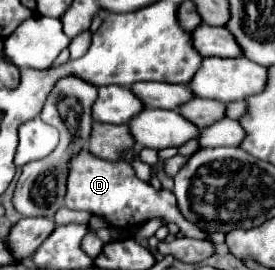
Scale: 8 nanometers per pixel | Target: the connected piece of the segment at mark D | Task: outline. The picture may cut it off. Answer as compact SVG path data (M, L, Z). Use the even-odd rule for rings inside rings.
M83 149L71 165L69 173L69 183L67 183L67 197L65 205L69 209L79 209L79 211L89 211L93 215L103 215L107 217L109 225L119 227L119 229L131 229L135 225L141 225L153 217L161 217L165 223L177 223L181 233L185 237L193 239L207 239L205 231L197 227L197 223L189 223L175 201L175 195L171 191L157 191L153 189L151 183L145 183L137 179L133 167L127 161L105 161L99 157L93 157L87 149Z

